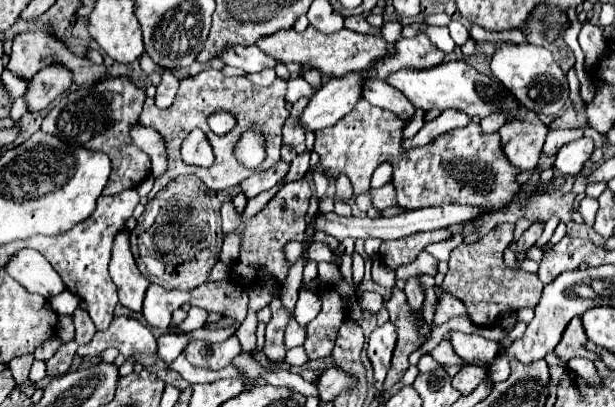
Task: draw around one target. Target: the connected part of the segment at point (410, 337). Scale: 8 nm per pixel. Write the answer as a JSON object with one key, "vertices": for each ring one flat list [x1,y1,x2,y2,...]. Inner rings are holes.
{"vertices":[[393,289,391,299,387,301,387,311,391,315,391,323,397,327,397,345,393,351,391,369,387,373,387,379,383,383,383,391,393,387,403,373,409,367,409,355,417,351,425,343,425,335,419,335,419,323,423,321,423,309,419,309,419,315,407,305,407,297,403,291]]}

